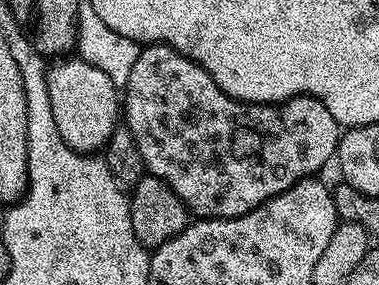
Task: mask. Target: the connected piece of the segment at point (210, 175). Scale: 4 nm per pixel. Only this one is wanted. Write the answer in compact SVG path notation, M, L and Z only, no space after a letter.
M146 45L142 47L140 57L136 57L136 66L132 68L132 77L128 77L124 88L124 125L136 137L136 146L140 149L140 157L144 157L144 165L149 174L160 177L184 201L187 211L191 216L199 219L235 219L252 209L256 209L264 201L284 193L292 185L296 185L302 179L309 179L319 174L318 170L326 162L335 158L340 138L338 122L328 113L328 109L319 99L311 95L297 95L291 99L285 99L277 105L272 103L242 103L239 99L233 99L200 65L196 65L190 59L184 58L182 54L171 47L161 45Z

